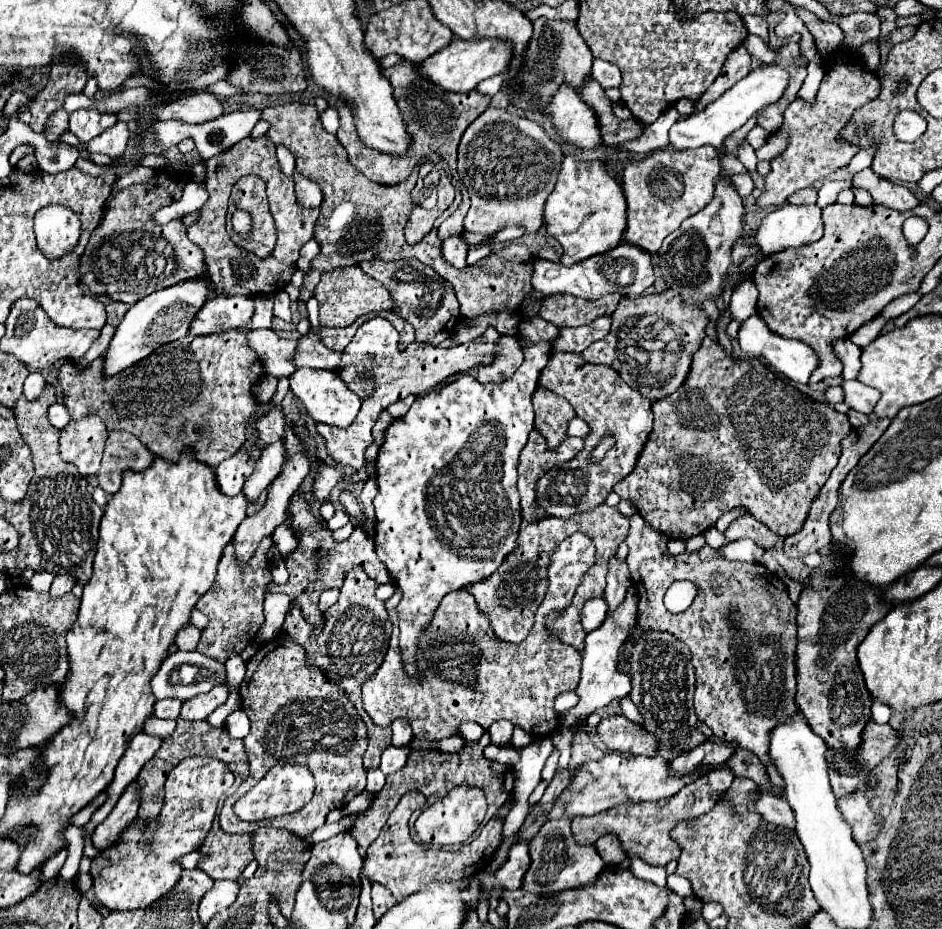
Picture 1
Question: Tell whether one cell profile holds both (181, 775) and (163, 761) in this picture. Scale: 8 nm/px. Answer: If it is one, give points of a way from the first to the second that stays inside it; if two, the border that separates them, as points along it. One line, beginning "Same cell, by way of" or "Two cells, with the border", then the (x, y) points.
Two cells, with the border (136, 819), (137, 823), (142, 824), (151, 824), (157, 821), (162, 811), (165, 785), (169, 773), (184, 758), (201, 756), (224, 761), (235, 776)

